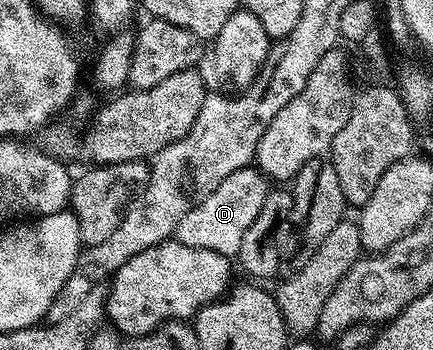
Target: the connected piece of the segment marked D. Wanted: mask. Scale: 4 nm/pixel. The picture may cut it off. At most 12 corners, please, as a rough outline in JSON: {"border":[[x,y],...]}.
{"border":[[227,174],[181,219],[175,239],[236,257],[270,181]]}

